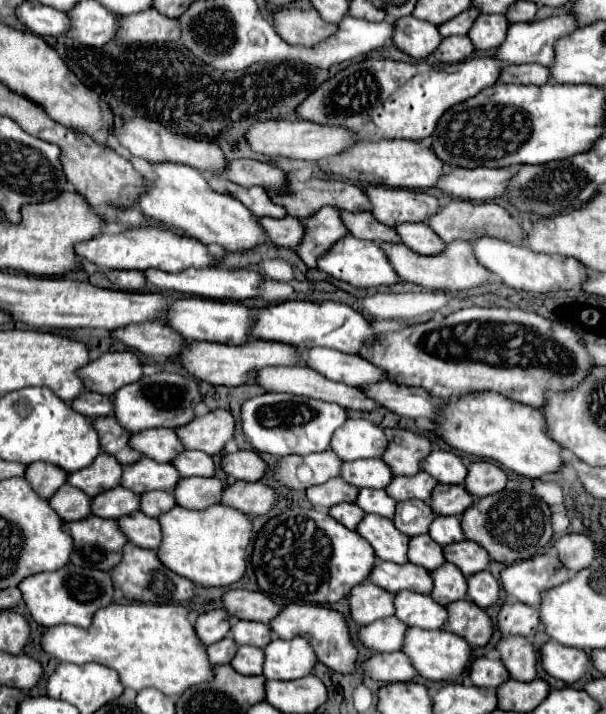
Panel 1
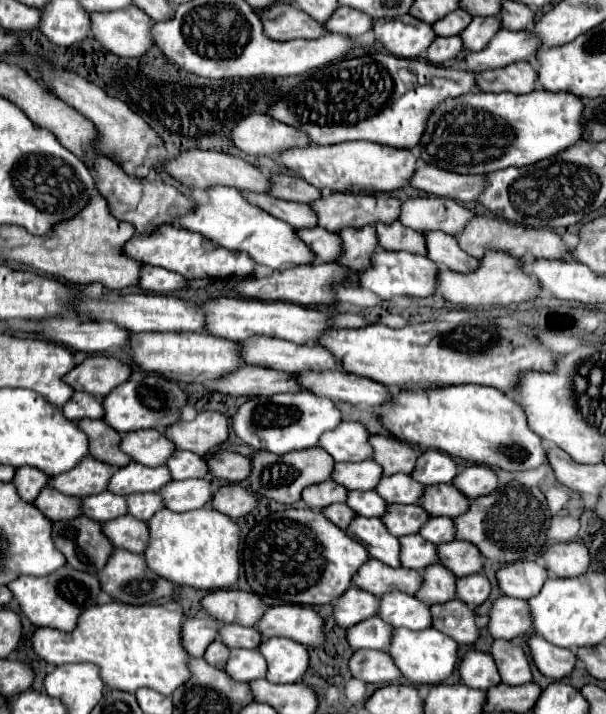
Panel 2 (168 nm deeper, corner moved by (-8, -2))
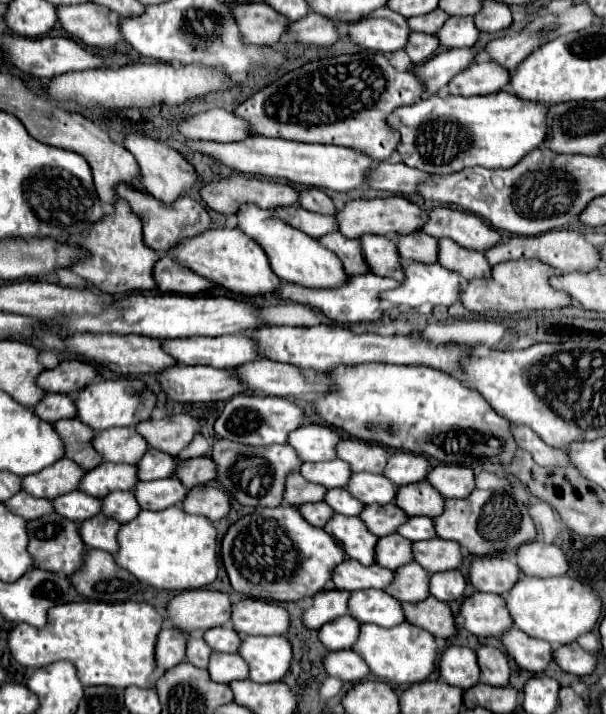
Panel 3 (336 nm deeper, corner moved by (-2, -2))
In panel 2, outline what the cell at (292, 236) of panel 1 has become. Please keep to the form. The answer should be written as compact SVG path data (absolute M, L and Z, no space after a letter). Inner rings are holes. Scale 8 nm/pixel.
M306 227L296 229L298 237L310 247L314 255L318 255L320 261L334 261L338 259L338 235L326 231L324 227Z

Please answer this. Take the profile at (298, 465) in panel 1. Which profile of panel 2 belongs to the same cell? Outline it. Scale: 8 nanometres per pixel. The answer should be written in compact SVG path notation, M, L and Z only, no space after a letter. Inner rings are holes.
M312 447L306 451L290 451L288 455L274 455L262 451L252 457L252 473L248 477L248 483L258 497L268 497L278 503L292 505L300 501L300 495L306 487L328 481L332 477L332 471L334 471L334 459L330 453L322 451L322 447Z

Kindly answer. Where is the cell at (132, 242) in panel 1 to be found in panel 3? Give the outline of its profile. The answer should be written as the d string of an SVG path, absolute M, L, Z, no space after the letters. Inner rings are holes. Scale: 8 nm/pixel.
M228 227L208 229L204 235L196 235L176 245L172 251L168 251L168 255L176 257L188 269L214 281L216 285L222 285L232 293L240 293L248 297L274 295L276 291L280 291L280 285L282 285L280 277L272 271L264 249L240 229L228 229Z

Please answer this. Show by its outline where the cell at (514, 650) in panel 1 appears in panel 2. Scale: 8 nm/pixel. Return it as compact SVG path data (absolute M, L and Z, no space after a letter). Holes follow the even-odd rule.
M496 639L492 645L492 657L498 665L502 683L524 685L532 681L530 657L524 653L520 645L506 639Z

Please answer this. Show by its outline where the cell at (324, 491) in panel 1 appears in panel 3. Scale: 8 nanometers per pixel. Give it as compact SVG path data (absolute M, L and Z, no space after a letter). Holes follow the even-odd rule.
M290 471L286 477L286 489L284 489L284 499L298 507L302 503L310 503L310 501L322 501L324 499L324 487L308 483L298 471Z

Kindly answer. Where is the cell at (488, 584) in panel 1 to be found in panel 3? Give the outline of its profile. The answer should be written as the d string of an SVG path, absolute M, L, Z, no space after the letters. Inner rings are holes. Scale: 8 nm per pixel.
M440 571L430 575L428 591L440 601L456 601L464 597L466 579L460 571Z

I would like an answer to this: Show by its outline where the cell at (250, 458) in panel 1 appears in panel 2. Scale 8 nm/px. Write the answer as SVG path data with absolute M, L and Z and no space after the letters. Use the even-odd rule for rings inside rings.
M218 451L214 457L208 459L208 467L212 477L226 479L230 483L240 483L250 477L250 457L244 457L240 453L232 451Z

